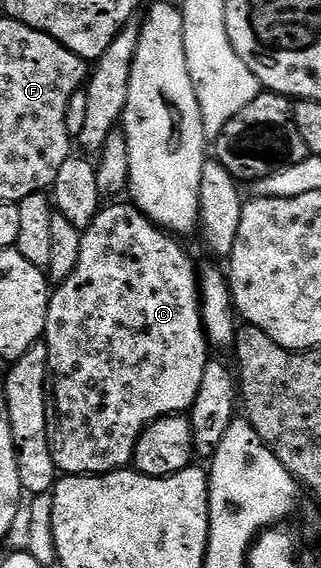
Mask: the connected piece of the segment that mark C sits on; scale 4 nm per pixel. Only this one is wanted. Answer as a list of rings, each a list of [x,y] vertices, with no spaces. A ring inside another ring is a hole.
[[[133,204],[127,206],[110,206],[98,211],[96,220],[92,220],[92,224],[87,230],[82,231],[82,243],[80,244],[80,260],[76,260],[76,268],[72,272],[72,276],[68,276],[68,280],[57,283],[56,289],[50,295],[50,307],[48,308],[48,320],[46,321],[46,333],[44,341],[48,348],[48,360],[46,361],[48,367],[48,398],[52,403],[52,409],[48,414],[48,425],[50,428],[50,448],[52,450],[52,460],[55,468],[63,475],[69,476],[71,474],[110,474],[113,470],[125,470],[133,463],[134,449],[140,440],[143,432],[150,427],[156,420],[167,418],[170,414],[185,415],[190,407],[194,405],[196,400],[196,392],[200,392],[200,380],[204,380],[204,368],[206,363],[211,361],[212,354],[210,354],[211,347],[208,345],[206,331],[202,325],[202,304],[200,301],[200,286],[196,281],[196,270],[194,274],[194,262],[186,254],[158,254],[158,234],[160,235],[159,227],[151,222],[147,214],[142,214],[138,211],[138,207]]]

